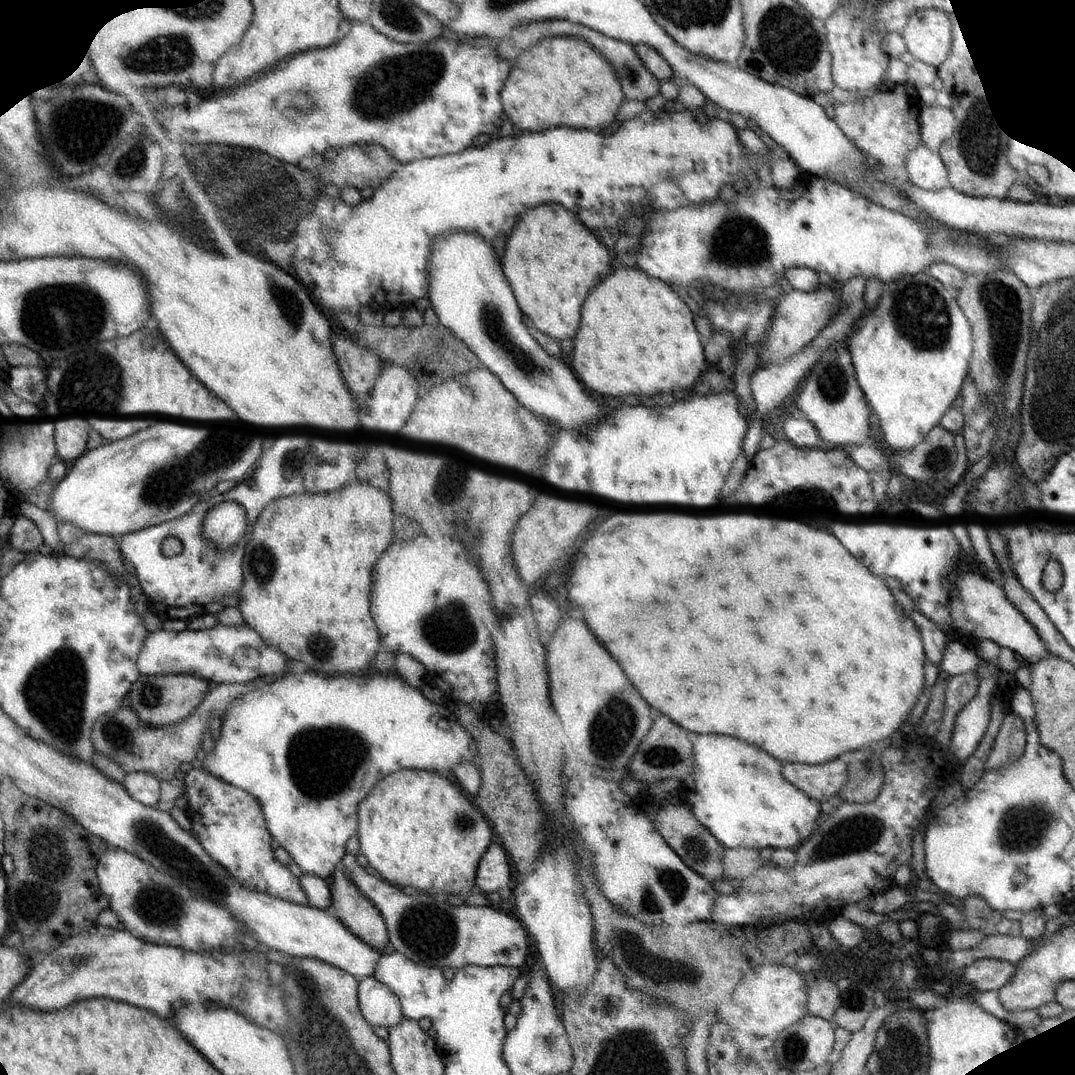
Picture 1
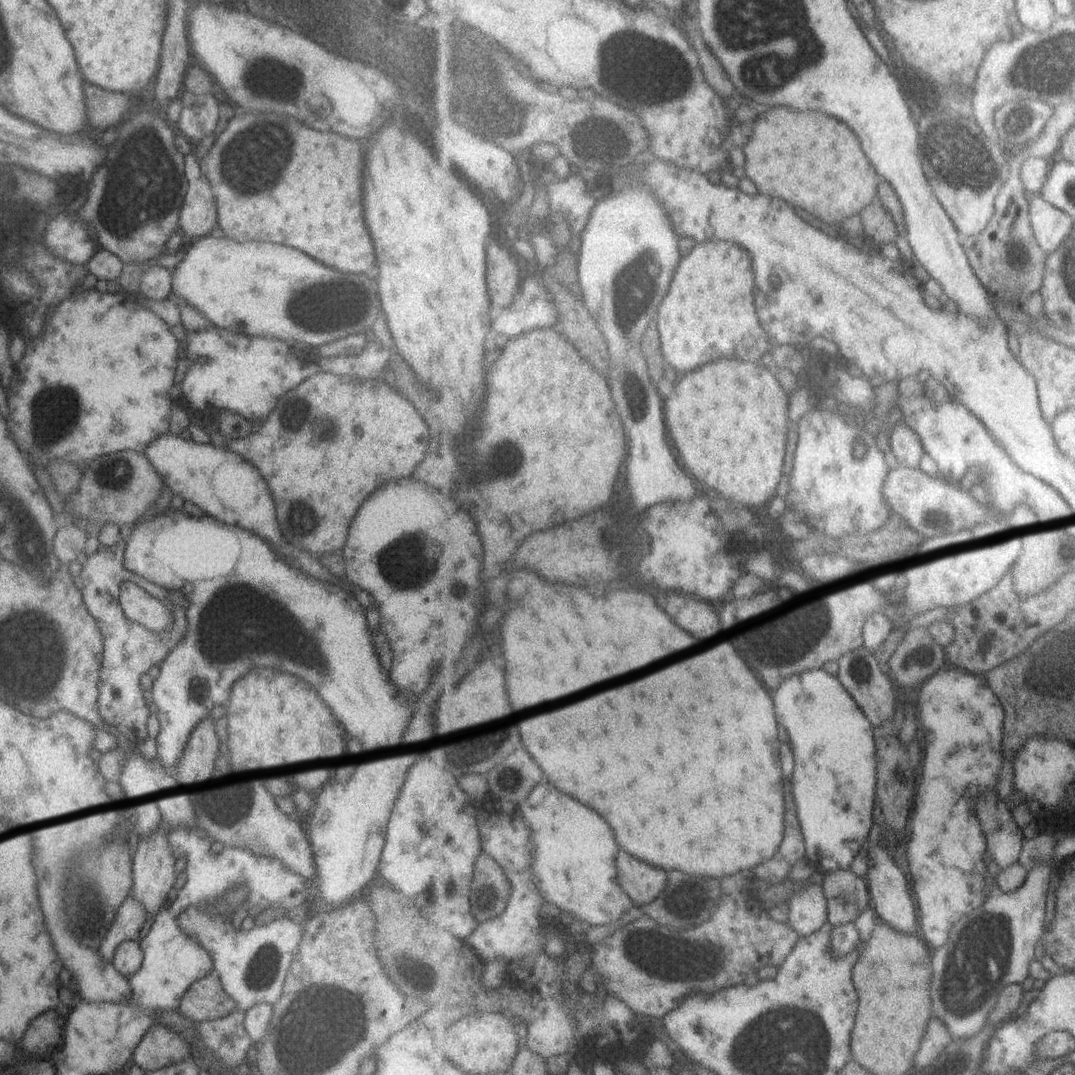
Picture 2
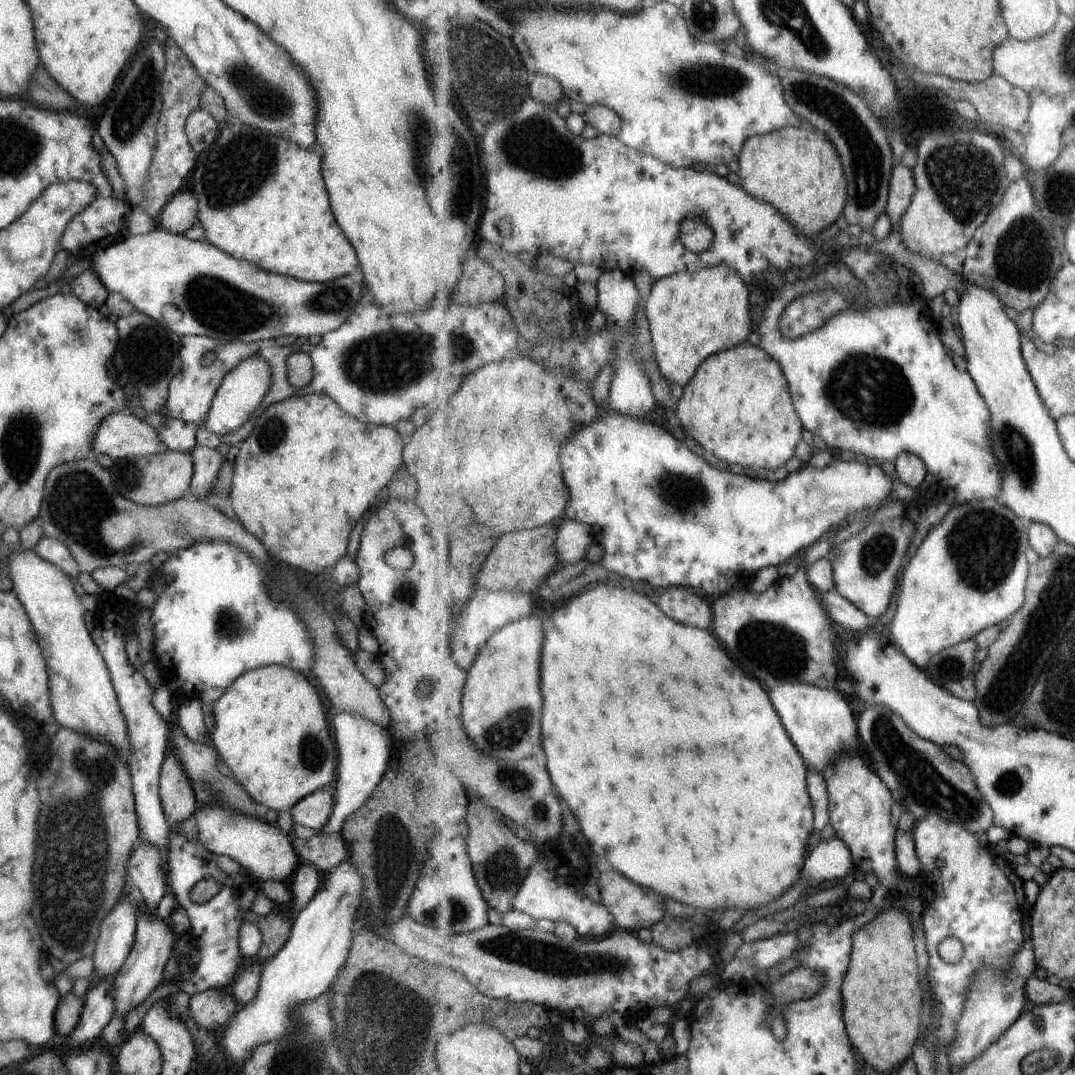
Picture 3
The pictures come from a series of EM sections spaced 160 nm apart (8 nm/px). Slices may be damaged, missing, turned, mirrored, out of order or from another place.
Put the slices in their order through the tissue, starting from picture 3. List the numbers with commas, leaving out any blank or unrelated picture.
3, 1, 2

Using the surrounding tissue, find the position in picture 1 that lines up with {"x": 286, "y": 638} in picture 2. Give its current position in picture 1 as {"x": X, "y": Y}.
{"x": 371, "y": 743}

